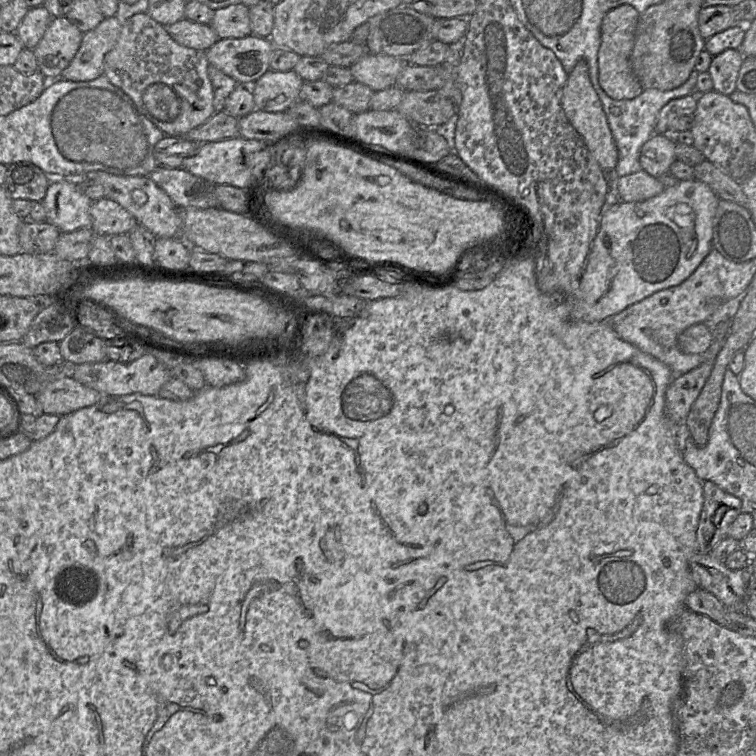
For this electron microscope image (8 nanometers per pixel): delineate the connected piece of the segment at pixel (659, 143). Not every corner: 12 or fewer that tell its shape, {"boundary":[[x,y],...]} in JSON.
{"boundary":[[654,133],[640,150],[642,170],[658,178],[677,160],[671,134]]}

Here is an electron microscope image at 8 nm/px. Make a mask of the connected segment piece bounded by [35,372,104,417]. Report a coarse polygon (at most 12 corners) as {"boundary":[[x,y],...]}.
{"boundary":[[69,372],[35,397],[43,413],[61,417],[104,395]]}

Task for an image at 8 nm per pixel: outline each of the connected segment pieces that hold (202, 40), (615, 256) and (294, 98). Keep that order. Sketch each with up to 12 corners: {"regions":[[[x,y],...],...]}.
{"regions":[[[183,18],[165,26],[180,45],[207,51],[219,37],[210,24]],[[680,180],[605,203],[572,321],[690,277],[719,200]],[[269,69],[251,85],[257,110],[284,112],[303,79]]]}

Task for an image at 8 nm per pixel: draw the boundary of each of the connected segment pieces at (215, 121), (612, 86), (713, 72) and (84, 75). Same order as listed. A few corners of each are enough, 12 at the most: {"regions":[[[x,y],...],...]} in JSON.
{"regions":[[[223,109],[190,130],[198,144],[239,136],[239,118]],[[623,4],[601,24],[598,80],[614,100],[644,90],[631,67],[640,15]],[[738,49],[713,57],[708,72],[714,91],[736,90],[743,60]],[[105,17],[83,34],[61,78],[89,81],[104,75],[104,59],[123,22]]]}

